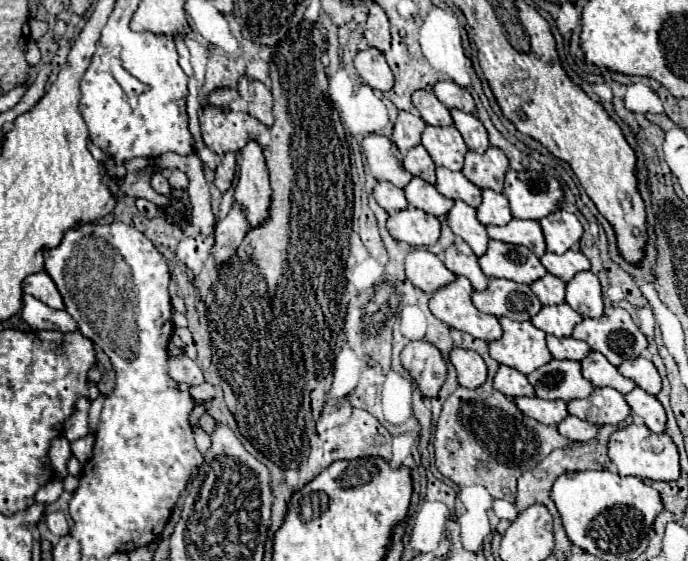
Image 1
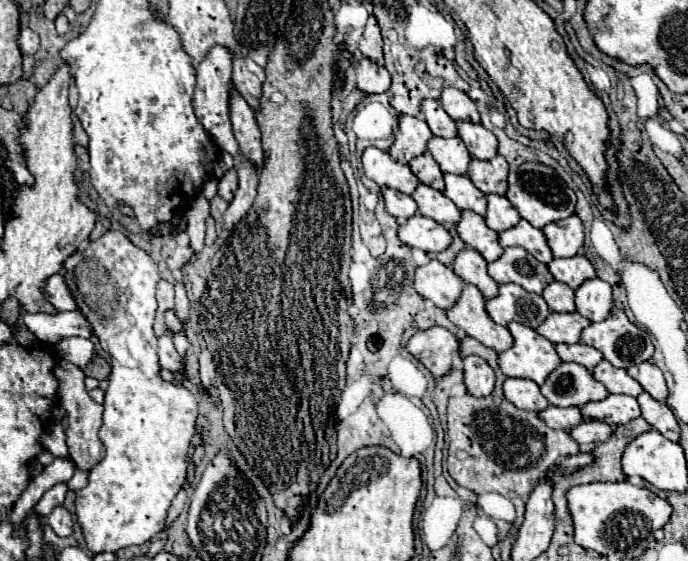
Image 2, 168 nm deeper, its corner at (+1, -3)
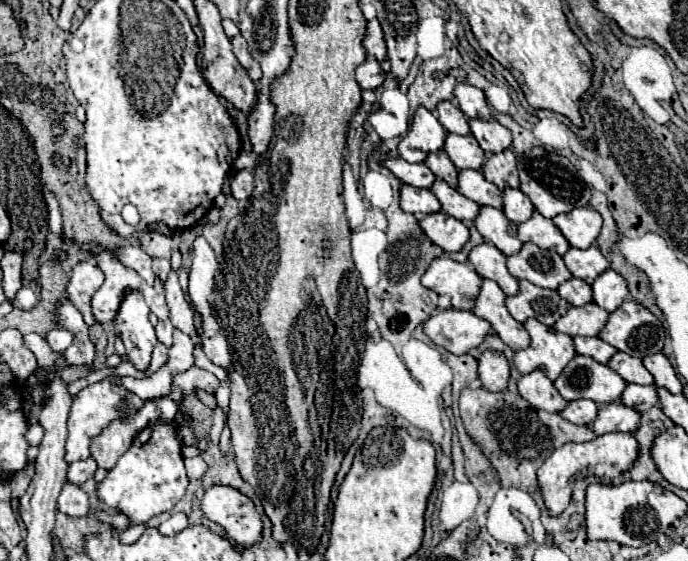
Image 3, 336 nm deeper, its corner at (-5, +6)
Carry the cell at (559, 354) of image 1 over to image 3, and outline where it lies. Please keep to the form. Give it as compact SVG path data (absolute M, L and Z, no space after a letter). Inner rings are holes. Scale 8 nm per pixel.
M575 336L573 338L573 344L575 344L575 350L577 354L585 354L585 356L591 356L595 358L597 362L601 364L607 364L609 358L617 352L611 344L603 342L601 338L593 336L593 338L583 338L583 336Z

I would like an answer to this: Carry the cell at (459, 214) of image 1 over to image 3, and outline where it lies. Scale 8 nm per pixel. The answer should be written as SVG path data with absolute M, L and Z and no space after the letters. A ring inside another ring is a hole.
M481 206L479 214L473 222L475 222L475 228L479 230L479 234L487 242L495 244L505 256L517 254L521 250L523 244L517 238L517 224L509 222L501 210Z

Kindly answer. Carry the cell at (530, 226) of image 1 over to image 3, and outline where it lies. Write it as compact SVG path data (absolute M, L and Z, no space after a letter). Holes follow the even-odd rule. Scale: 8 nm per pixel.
M533 212L533 216L527 222L521 222L517 226L517 236L521 242L533 242L539 248L553 248L559 256L563 256L569 248L569 242L563 238L553 220L543 218L539 212Z

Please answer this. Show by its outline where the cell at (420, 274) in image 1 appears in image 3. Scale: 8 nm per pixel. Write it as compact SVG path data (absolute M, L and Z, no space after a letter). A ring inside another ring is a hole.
M435 258L427 272L421 276L421 284L437 294L447 294L455 310L469 310L481 288L483 278L467 264L451 258Z

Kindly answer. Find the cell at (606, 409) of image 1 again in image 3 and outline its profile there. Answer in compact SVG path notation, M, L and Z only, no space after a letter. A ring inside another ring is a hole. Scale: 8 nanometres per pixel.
M627 384L627 388L621 394L621 404L637 410L637 412L645 412L651 406L655 406L659 402L655 386L639 386L639 384Z

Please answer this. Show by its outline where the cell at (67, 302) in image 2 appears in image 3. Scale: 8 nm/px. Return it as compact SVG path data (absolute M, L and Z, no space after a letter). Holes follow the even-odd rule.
M79 262L69 276L67 282L67 298L69 302L83 314L83 320L87 326L95 324L95 318L91 314L91 296L101 288L105 276L99 270L99 266L89 262Z

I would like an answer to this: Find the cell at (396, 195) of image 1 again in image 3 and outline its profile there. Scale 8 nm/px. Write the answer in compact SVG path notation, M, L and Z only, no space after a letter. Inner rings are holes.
M409 184L401 186L401 208L409 214L431 214L439 212L441 204L439 200L431 194L431 190L421 190L413 188Z

